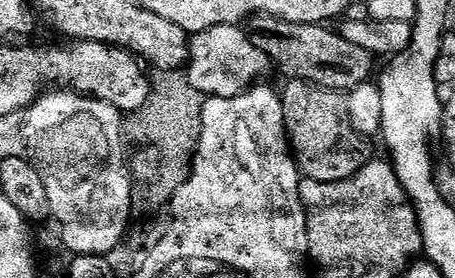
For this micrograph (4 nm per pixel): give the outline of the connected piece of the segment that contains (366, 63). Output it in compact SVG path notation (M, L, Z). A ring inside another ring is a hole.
M263 17L262 22L255 30L252 30L254 46L266 57L272 58L276 65L283 66L290 74L295 74L298 78L310 82L311 87L324 90L337 90L339 92L353 92L359 86L367 85L374 74L374 55L365 51L364 48L357 47L351 41L346 40L343 34L337 29L326 24L300 24L299 22L289 22L283 18Z

